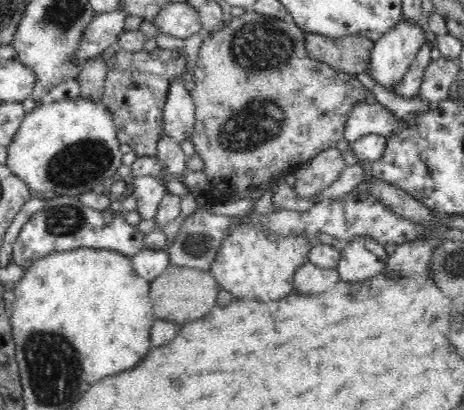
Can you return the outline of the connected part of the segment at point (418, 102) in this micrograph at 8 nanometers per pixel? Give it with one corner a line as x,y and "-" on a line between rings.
361,71
356,76
366,90
374,95
375,101
385,106
388,111
391,111
393,115
400,119
411,119
411,115
426,112
432,107
419,94
417,97
401,97
393,93
391,90
383,87
383,85
379,85
379,83
369,79
370,77
367,71

